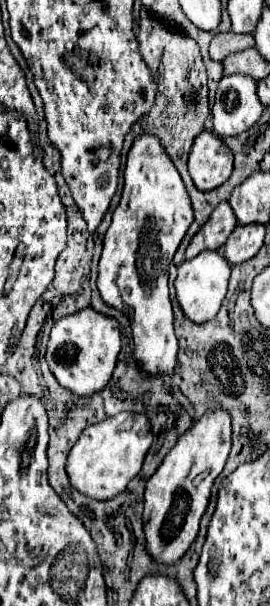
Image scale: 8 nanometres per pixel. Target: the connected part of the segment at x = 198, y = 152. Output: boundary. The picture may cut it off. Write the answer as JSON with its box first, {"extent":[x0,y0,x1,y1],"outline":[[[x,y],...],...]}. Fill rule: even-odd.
{"extent":[188,130,232,192],"outline":[[[204,130],[192,144],[188,174],[200,192],[208,192],[230,178],[232,162],[230,148],[216,134]]]}

